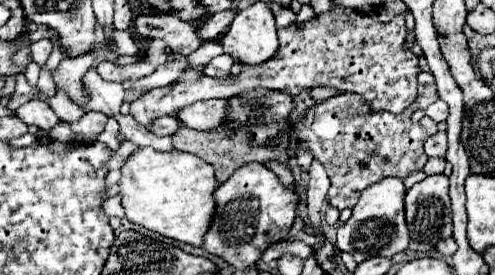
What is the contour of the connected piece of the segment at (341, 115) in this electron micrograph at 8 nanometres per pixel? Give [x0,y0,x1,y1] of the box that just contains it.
[289,71,439,209]

